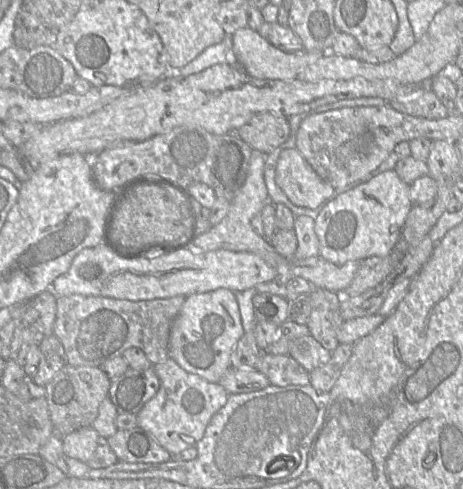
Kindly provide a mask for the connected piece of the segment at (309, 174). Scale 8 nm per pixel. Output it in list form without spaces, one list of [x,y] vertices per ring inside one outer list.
[[[296,148],[281,152],[276,166],[275,182],[293,204],[310,209],[317,208],[335,191]]]

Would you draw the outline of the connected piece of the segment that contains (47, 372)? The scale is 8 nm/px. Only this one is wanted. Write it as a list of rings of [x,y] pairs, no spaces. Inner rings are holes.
[[[55,335],[43,339],[39,349],[40,361],[32,381],[39,386],[45,386],[67,364],[67,359],[63,345]]]

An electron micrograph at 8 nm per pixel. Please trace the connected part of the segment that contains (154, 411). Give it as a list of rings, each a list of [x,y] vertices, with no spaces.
[[[170,357],[164,362],[152,365],[152,368],[159,378],[160,387],[156,395],[146,402],[136,415],[137,427],[149,433],[171,455],[178,454],[195,446],[202,439],[212,416],[226,404],[230,394],[220,384],[185,371]]]

